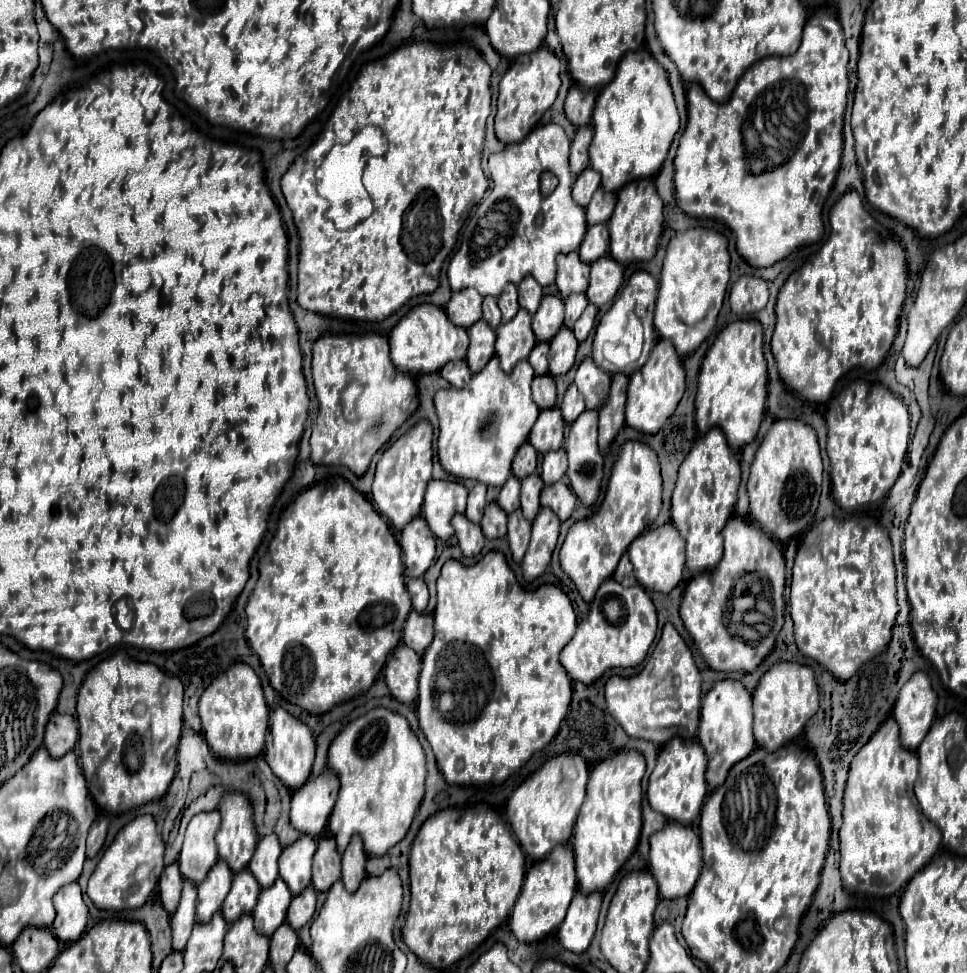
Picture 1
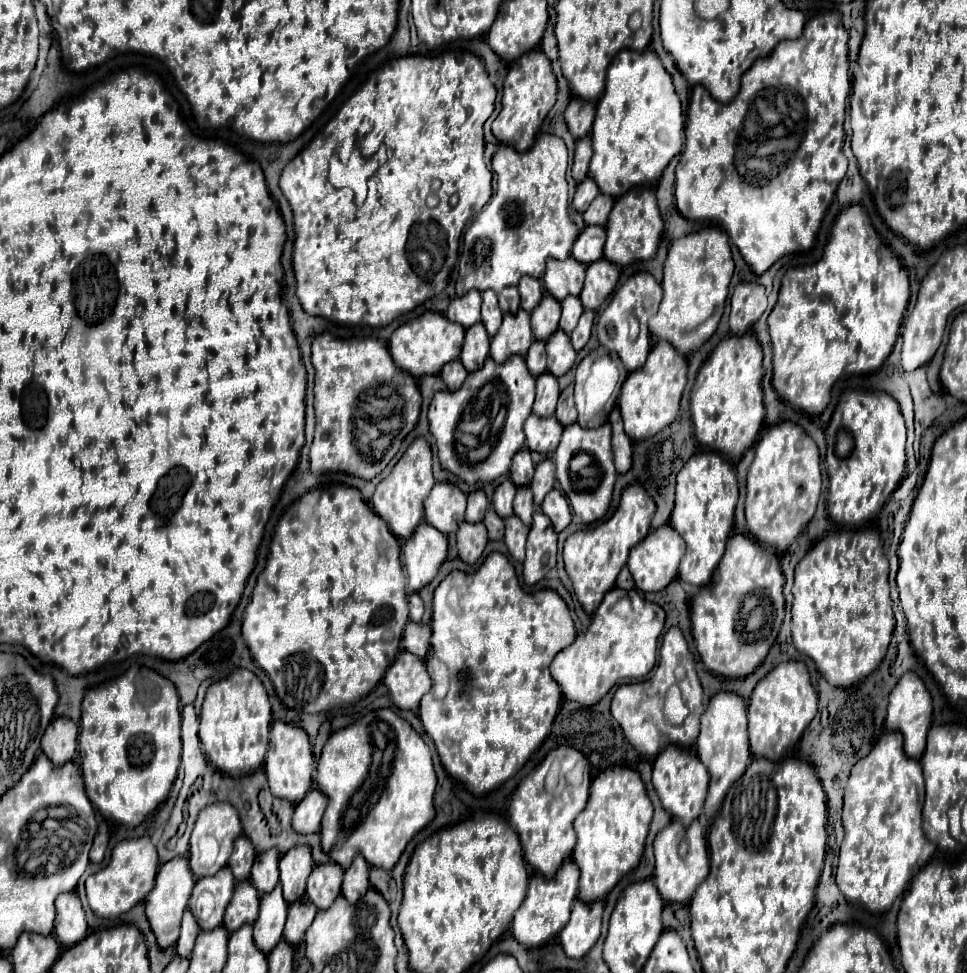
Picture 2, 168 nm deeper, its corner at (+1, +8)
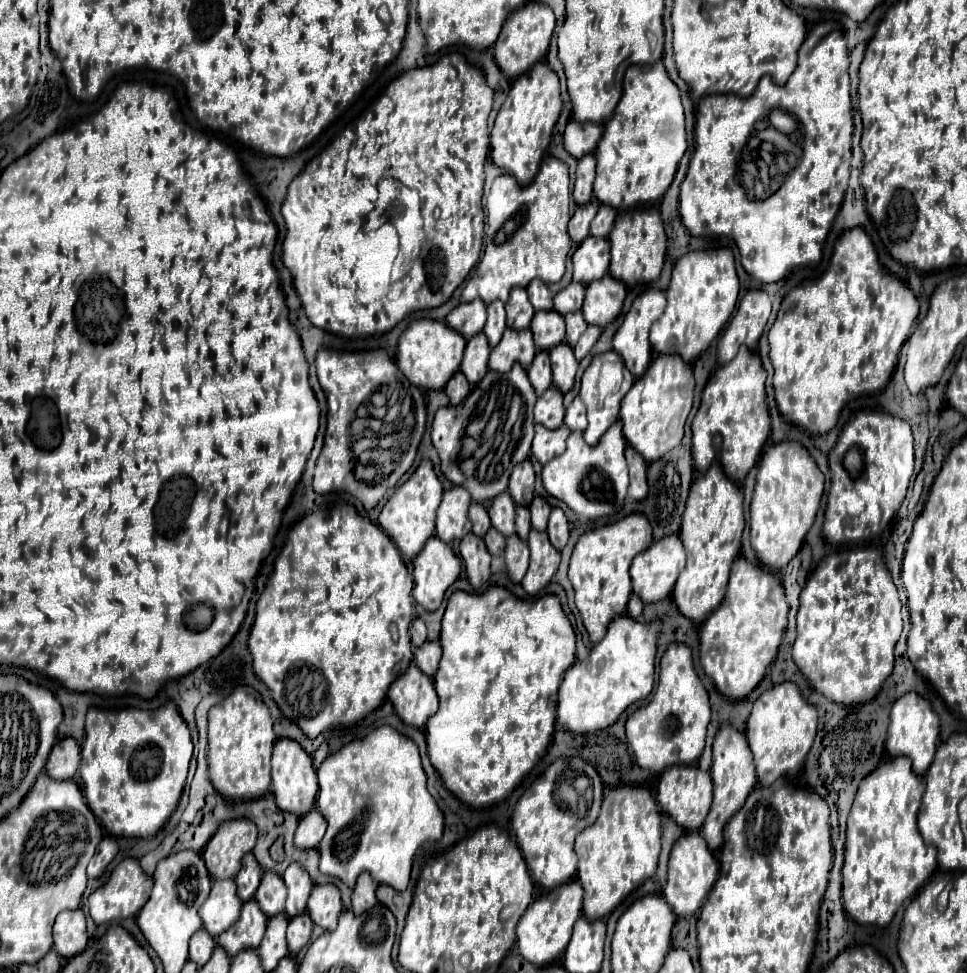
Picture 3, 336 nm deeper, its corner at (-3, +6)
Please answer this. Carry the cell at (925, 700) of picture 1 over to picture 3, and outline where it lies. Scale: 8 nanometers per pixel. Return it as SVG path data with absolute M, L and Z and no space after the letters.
M908 692L900 696L890 710L890 726L888 726L888 738L886 738L888 756L892 758L908 756L912 760L914 774L924 776L924 772L932 764L936 748L938 748L938 716L932 710L930 702L916 692Z

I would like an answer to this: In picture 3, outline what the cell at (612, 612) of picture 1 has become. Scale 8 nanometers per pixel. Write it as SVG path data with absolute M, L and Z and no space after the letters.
M628 616L610 622L600 644L596 644L586 662L576 662L566 670L558 690L558 728L570 736L584 736L604 730L620 720L620 716L636 702L644 700L654 686L654 656L660 620L642 624Z

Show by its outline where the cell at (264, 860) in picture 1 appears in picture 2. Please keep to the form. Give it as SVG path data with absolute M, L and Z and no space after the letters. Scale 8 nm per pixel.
M270 848L256 856L250 882L256 886L260 894L270 892L278 884L278 860L280 860L280 852L276 848Z

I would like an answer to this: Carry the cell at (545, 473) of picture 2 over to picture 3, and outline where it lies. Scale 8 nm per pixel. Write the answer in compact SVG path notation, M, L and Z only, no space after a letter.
M536 496L530 504L530 514L532 514L532 528L538 530L538 532L544 532L546 524L548 524L548 518L550 518L548 502Z

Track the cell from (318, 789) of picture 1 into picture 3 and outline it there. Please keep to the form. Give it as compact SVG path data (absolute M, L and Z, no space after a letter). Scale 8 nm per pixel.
M312 810L300 818L298 830L294 834L294 844L304 850L318 848L322 836L324 836L324 830L326 830L326 822L324 822L322 814L318 810Z

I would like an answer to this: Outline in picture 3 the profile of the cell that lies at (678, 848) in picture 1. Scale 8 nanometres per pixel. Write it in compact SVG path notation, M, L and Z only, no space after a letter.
M688 832L672 848L670 864L668 864L668 882L666 882L664 892L662 892L664 900L670 904L670 908L674 908L672 912L678 918L692 916L704 904L716 878L718 878L718 862L710 854L704 838L700 836L700 832Z

